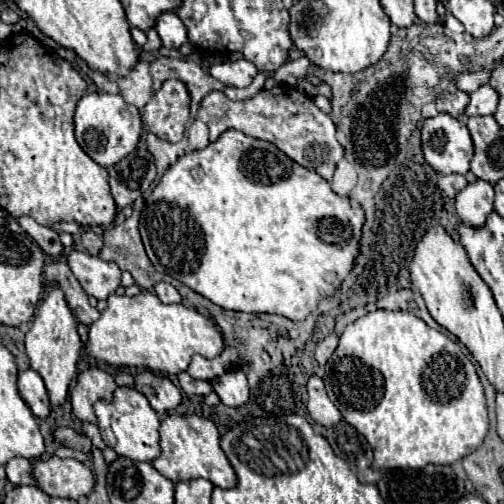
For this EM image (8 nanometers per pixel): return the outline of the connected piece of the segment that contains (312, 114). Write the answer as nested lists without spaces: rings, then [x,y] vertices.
[[[273,87],[271,91],[259,91],[255,97],[245,101],[231,101],[223,91],[209,93],[199,107],[199,119],[209,127],[211,141],[219,139],[227,129],[237,129],[249,137],[273,143],[289,159],[299,165],[319,173],[323,179],[331,181],[335,165],[343,157],[343,147],[335,139],[335,123],[327,113],[323,113],[309,95],[295,87]]]

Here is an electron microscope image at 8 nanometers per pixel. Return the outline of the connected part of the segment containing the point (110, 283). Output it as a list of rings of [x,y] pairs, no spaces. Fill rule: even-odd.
[[[73,251],[67,263],[85,293],[97,301],[107,299],[121,285],[121,269],[111,261],[103,261],[85,251]]]

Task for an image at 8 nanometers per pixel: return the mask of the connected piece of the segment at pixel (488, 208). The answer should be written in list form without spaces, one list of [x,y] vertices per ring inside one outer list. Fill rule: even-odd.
[[[483,179],[467,183],[467,187],[455,195],[455,207],[463,223],[481,227],[493,211],[493,185]]]

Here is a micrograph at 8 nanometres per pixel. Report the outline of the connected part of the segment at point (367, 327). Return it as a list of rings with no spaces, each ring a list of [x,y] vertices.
[[[373,311],[367,313],[363,317],[359,317],[357,321],[349,323],[347,329],[343,331],[343,335],[339,337],[339,347],[335,349],[335,355],[327,361],[325,365],[325,389],[329,399],[335,403],[335,407],[341,411],[341,417],[353,425],[371,445],[373,449],[373,469],[419,469],[425,465],[451,465],[459,459],[463,459],[465,455],[473,453],[485,439],[487,429],[489,429],[489,419],[487,419],[487,407],[485,407],[485,395],[483,395],[483,385],[477,377],[475,365],[471,363],[469,355],[463,353],[463,349],[451,341],[445,333],[431,329],[429,325],[425,325],[419,317],[415,317],[413,313],[407,311]]]

